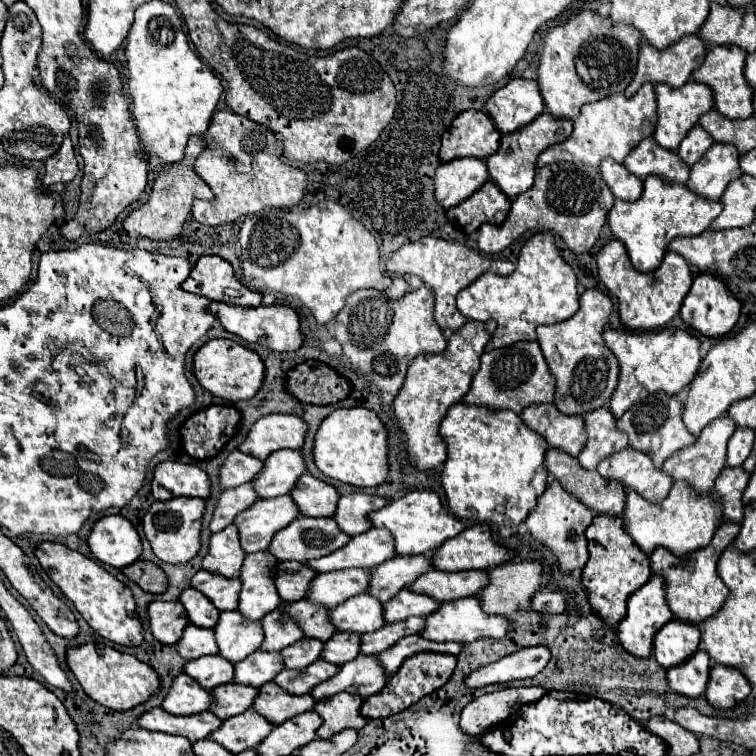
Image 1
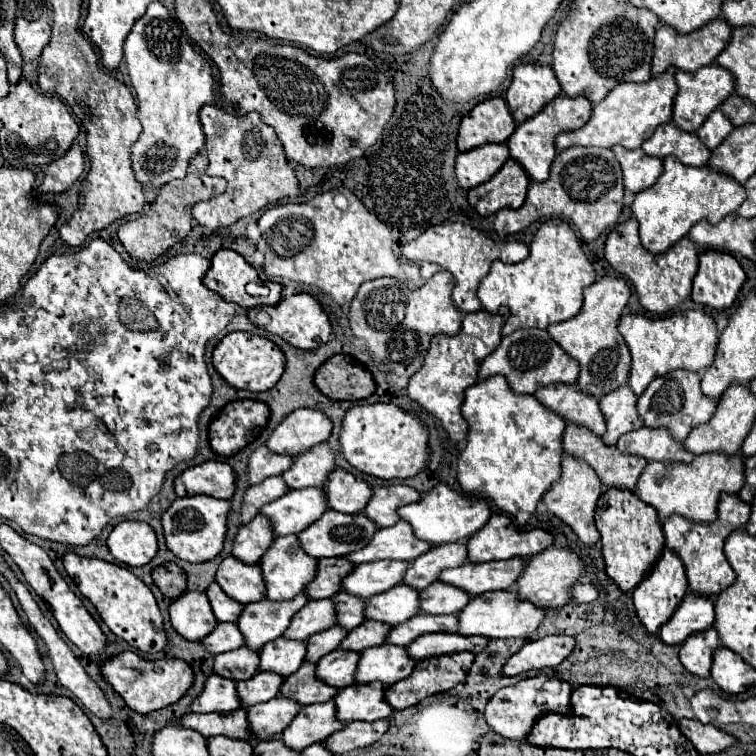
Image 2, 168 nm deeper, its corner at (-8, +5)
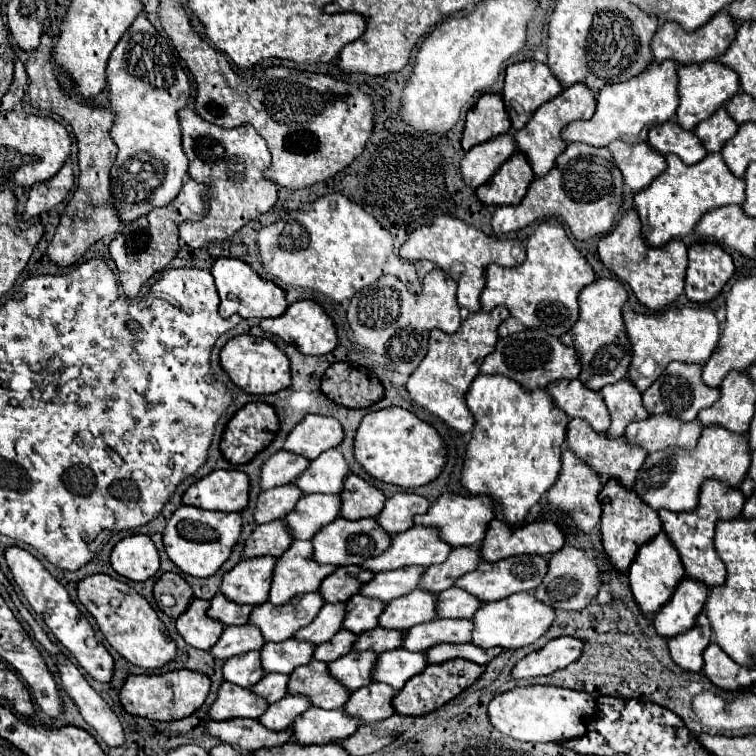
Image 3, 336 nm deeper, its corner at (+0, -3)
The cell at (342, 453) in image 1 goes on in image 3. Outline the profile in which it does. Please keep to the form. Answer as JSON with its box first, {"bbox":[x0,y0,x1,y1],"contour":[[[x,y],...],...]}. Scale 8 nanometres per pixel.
{"bbox":[353,407,447,489],"contour":[[[387,407],[363,417],[353,443],[355,461],[377,481],[415,489],[433,481],[445,463],[447,449],[437,431],[401,407]]]}

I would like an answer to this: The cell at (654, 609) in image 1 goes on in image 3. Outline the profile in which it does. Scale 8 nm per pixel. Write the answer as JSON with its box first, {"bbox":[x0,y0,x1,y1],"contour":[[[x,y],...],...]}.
{"bbox":[629,533,685,617],"contour":[[[659,533],[655,541],[649,541],[639,551],[639,555],[629,567],[629,583],[631,583],[631,591],[633,591],[639,611],[645,617],[653,617],[673,597],[683,577],[685,577],[685,569],[683,569],[683,563],[679,561],[679,555],[675,553],[675,547],[671,545],[671,541],[667,541],[665,533]]]}

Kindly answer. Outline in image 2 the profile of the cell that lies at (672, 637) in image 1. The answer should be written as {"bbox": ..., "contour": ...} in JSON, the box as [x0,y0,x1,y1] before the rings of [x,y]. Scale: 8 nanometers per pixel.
{"bbox":[659,593,713,645],"contour":[[[689,593],[683,597],[671,619],[661,625],[659,635],[667,645],[681,645],[689,635],[713,625],[713,599]]]}

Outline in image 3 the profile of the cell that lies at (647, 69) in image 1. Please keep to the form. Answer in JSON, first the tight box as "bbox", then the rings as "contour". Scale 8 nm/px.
{"bbox":[651,11,737,65],"contour":[[[727,11],[717,13],[707,25],[703,25],[691,33],[685,33],[679,25],[663,23],[657,29],[655,37],[651,39],[651,51],[653,51],[653,57],[657,63],[661,63],[665,59],[671,59],[679,65],[703,63],[703,61],[711,61],[711,59],[717,59],[719,55],[723,55],[727,51],[727,47],[731,45],[731,41],[735,39],[735,31],[737,31],[737,25],[735,25],[735,21],[731,21],[731,17],[727,17]]]}

